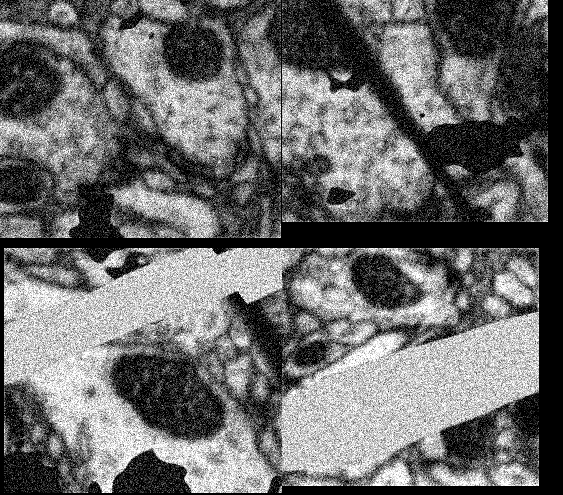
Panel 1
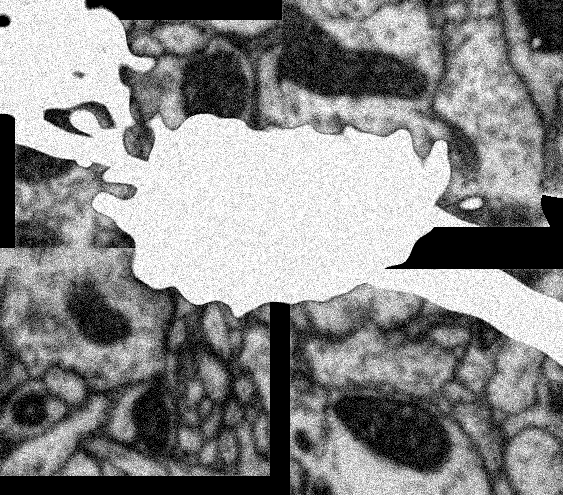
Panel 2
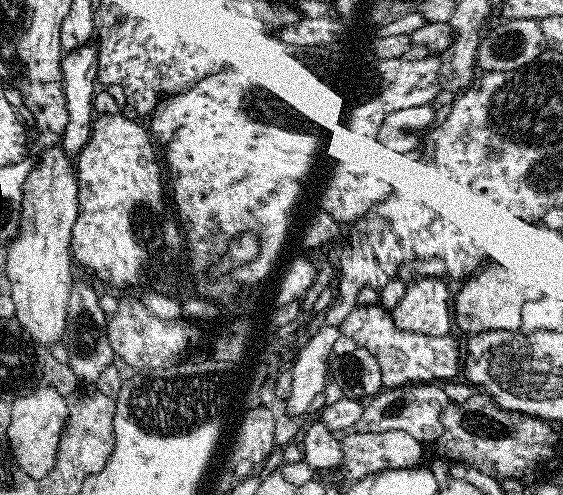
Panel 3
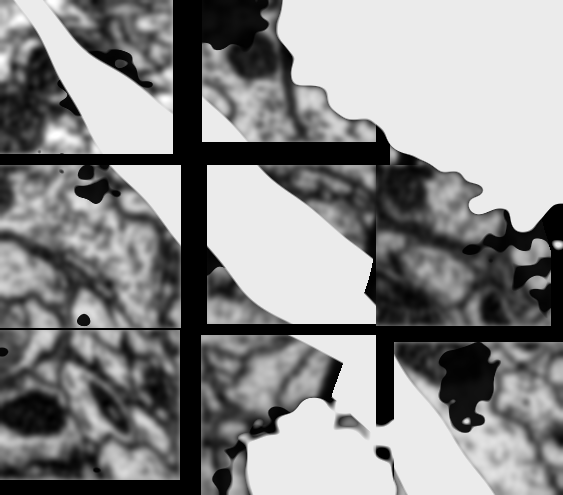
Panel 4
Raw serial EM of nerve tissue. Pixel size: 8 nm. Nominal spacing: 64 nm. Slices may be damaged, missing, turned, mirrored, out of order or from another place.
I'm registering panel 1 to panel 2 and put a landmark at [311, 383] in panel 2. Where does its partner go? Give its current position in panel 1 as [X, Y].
[65, 284]

